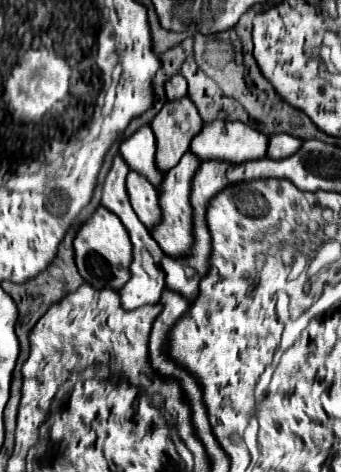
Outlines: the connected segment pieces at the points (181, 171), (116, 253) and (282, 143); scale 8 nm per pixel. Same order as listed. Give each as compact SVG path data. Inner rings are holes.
M186 151L184 157L180 159L180 163L166 173L164 183L160 187L162 223L158 227L154 227L150 233L168 257L184 257L192 249L192 241L194 241L192 213L194 213L194 209L192 209L192 203L190 203L190 193L192 193L192 179L194 179L194 175L200 167L200 161L202 159L198 155L192 155L192 151Z
M98 207L96 213L78 229L76 239L74 239L74 255L76 255L76 265L82 275L82 279L96 289L122 289L124 283L130 277L130 263L132 263L132 243L128 237L126 227L122 221L108 211L106 207Z
M288 133L272 135L272 141L268 141L268 157L272 157L272 159L292 157L292 153L296 153L302 143L304 143L302 139L292 137Z

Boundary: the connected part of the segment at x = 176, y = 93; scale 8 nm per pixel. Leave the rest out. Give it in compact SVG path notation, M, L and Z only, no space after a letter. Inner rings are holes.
M174 75L172 79L166 81L166 97L172 101L172 99L180 99L188 95L188 83L182 75Z

